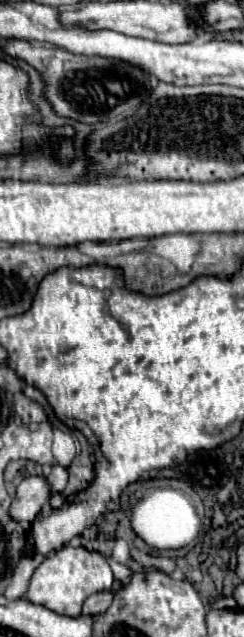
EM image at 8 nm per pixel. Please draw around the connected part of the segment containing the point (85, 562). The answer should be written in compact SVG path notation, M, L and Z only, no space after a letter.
M64 546L62 550L46 556L46 560L34 570L34 574L30 578L30 588L28 588L26 600L30 600L32 604L46 606L52 612L76 618L76 616L80 616L82 602L96 592L108 590L112 586L112 582L114 582L112 570L102 554L90 552L82 546L80 548Z

